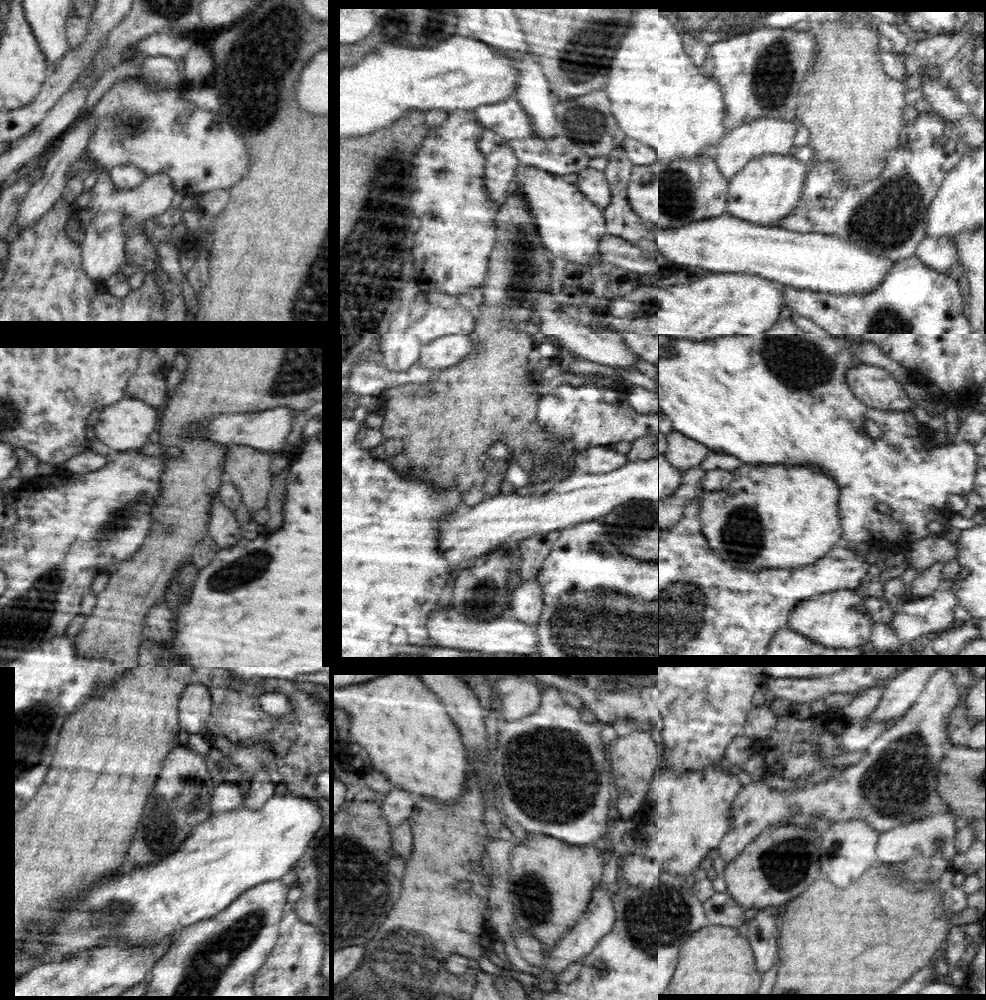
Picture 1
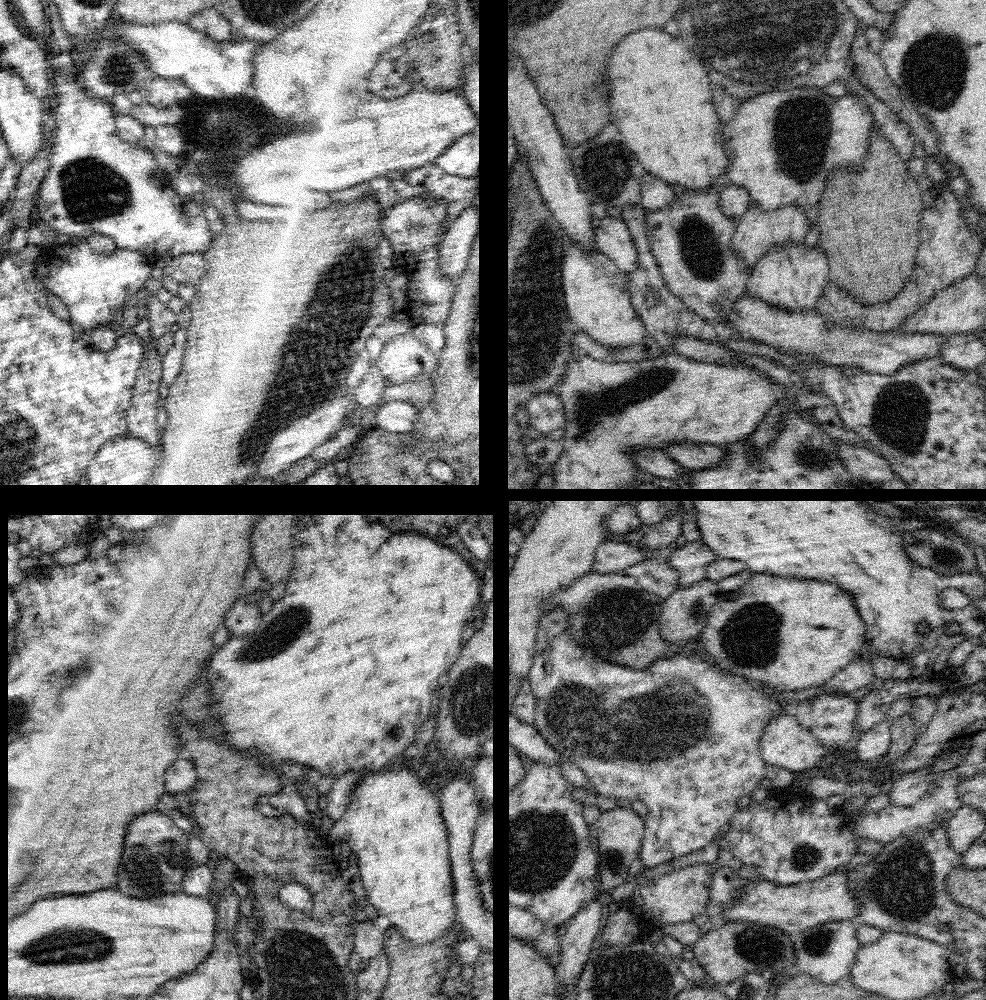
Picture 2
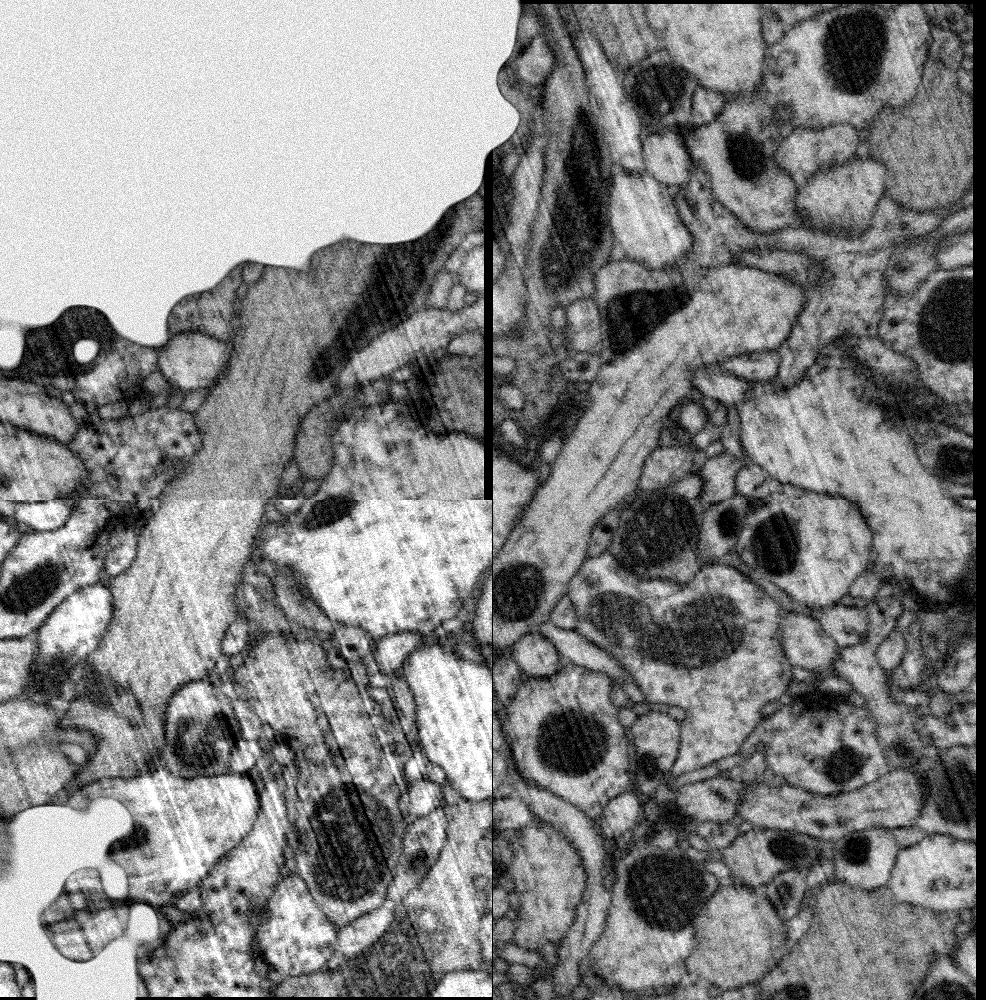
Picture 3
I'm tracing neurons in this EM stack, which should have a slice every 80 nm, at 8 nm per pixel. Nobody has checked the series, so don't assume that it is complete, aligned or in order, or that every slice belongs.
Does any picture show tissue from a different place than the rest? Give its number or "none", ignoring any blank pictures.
none

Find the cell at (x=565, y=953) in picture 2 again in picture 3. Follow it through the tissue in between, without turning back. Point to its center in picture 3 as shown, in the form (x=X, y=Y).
(x=623, y=813)

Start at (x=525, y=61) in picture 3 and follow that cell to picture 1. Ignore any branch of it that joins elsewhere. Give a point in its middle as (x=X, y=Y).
(x=508, y=120)

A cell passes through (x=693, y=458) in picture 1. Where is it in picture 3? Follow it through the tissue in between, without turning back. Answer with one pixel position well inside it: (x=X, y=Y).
(x=718, y=475)

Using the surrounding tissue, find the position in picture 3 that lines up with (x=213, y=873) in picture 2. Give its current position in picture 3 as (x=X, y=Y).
(x=263, y=743)

